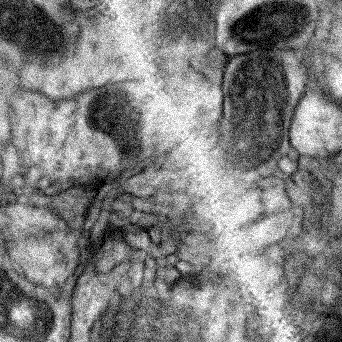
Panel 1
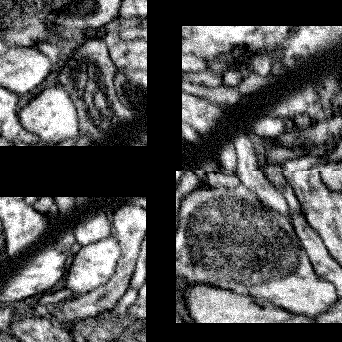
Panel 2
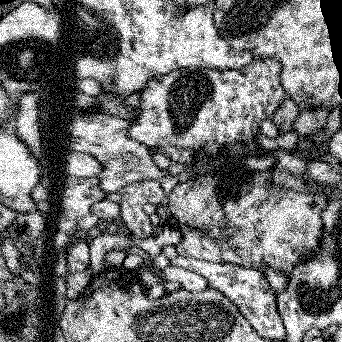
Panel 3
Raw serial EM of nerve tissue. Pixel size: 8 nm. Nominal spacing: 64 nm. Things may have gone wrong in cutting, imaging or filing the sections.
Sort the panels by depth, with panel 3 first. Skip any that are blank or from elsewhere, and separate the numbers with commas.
3, 1, 2

